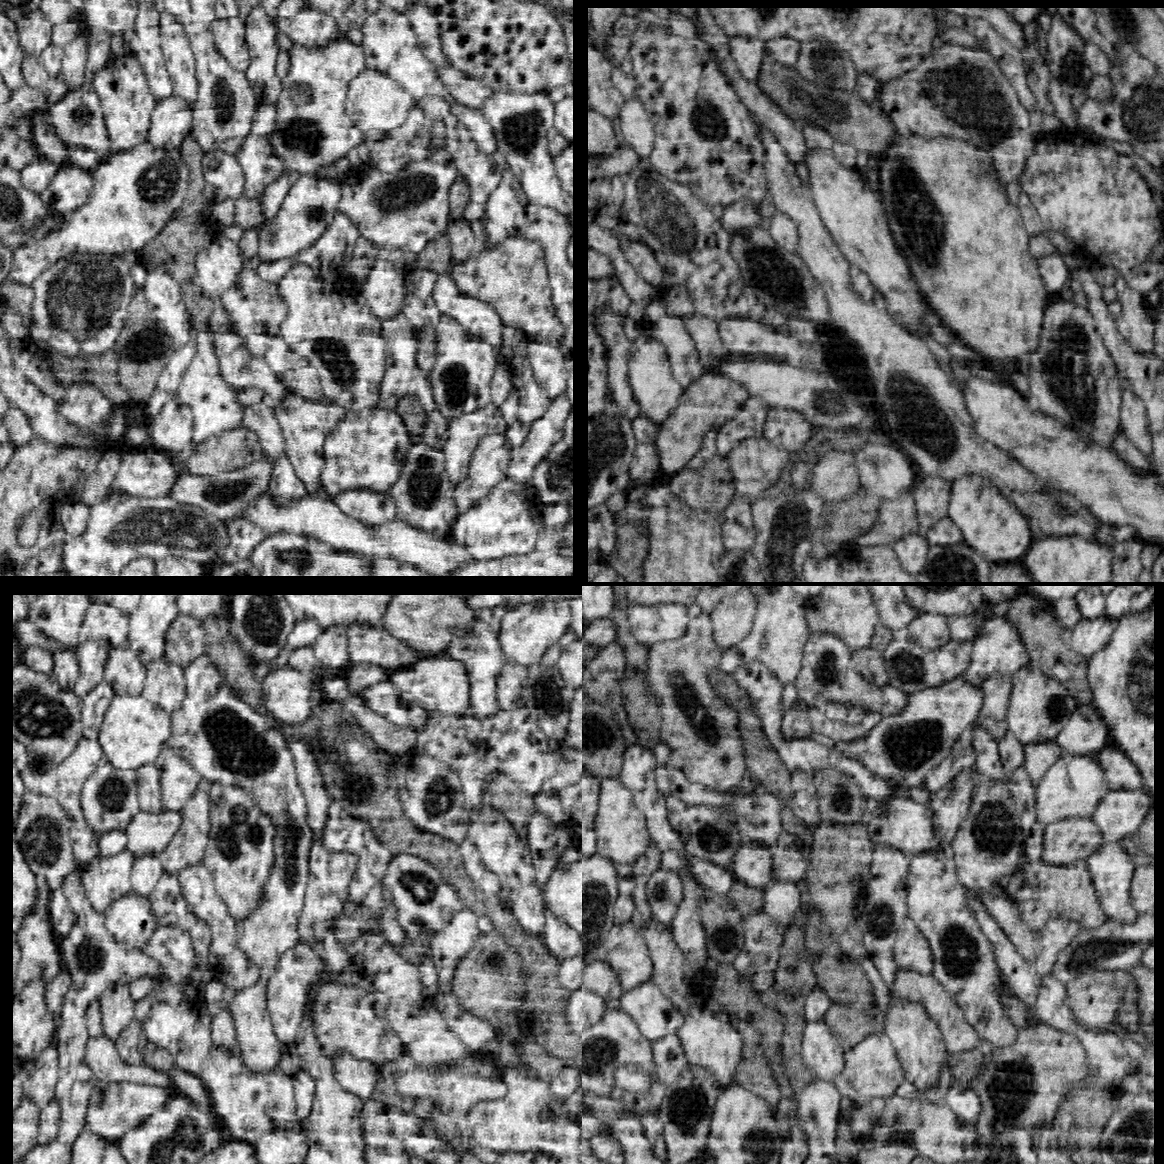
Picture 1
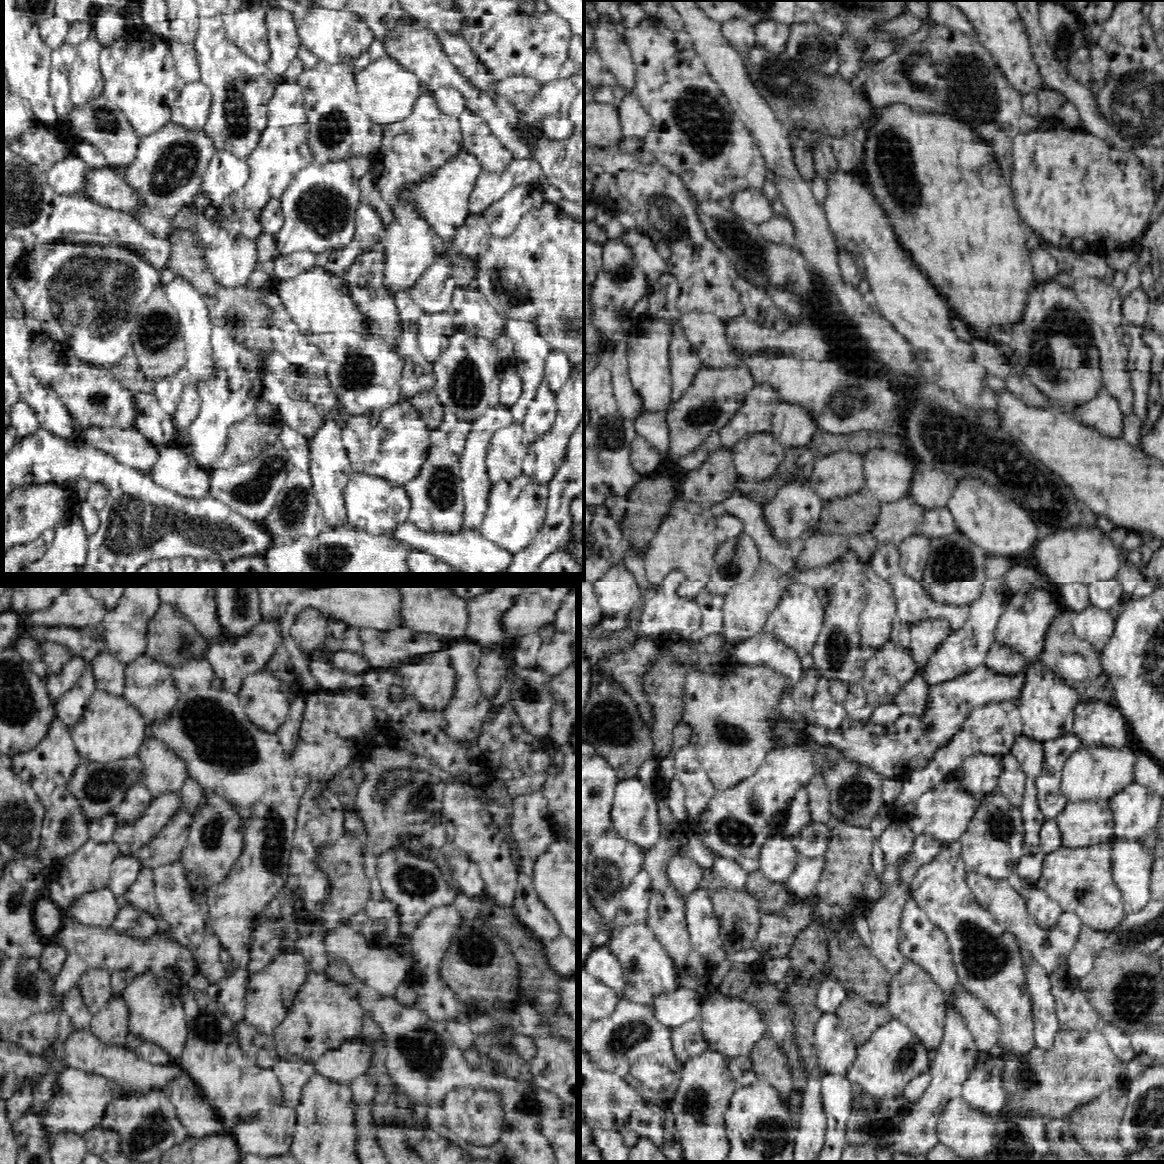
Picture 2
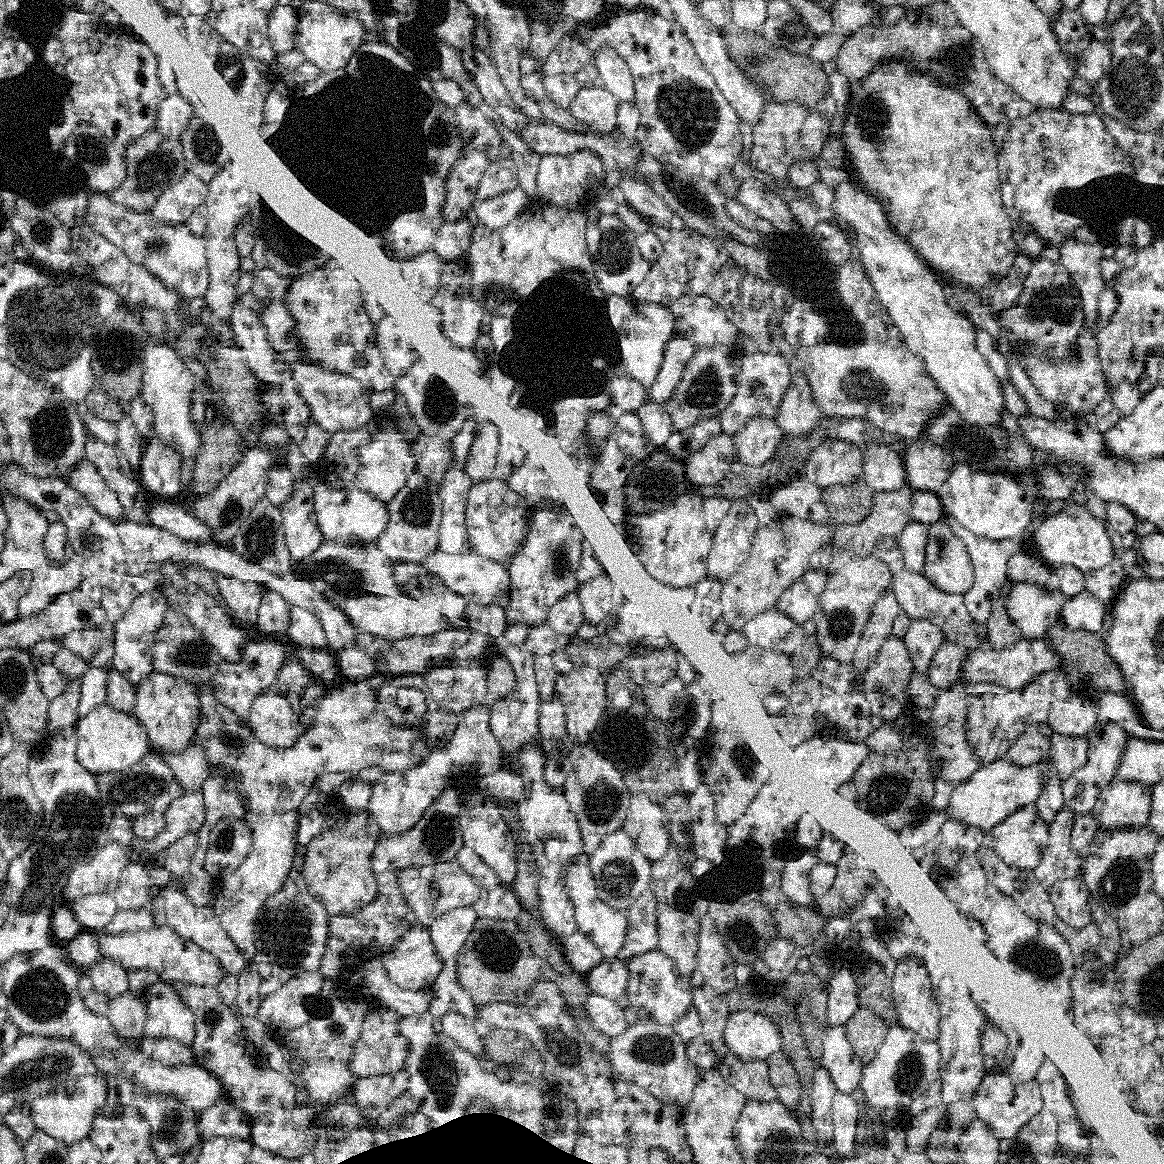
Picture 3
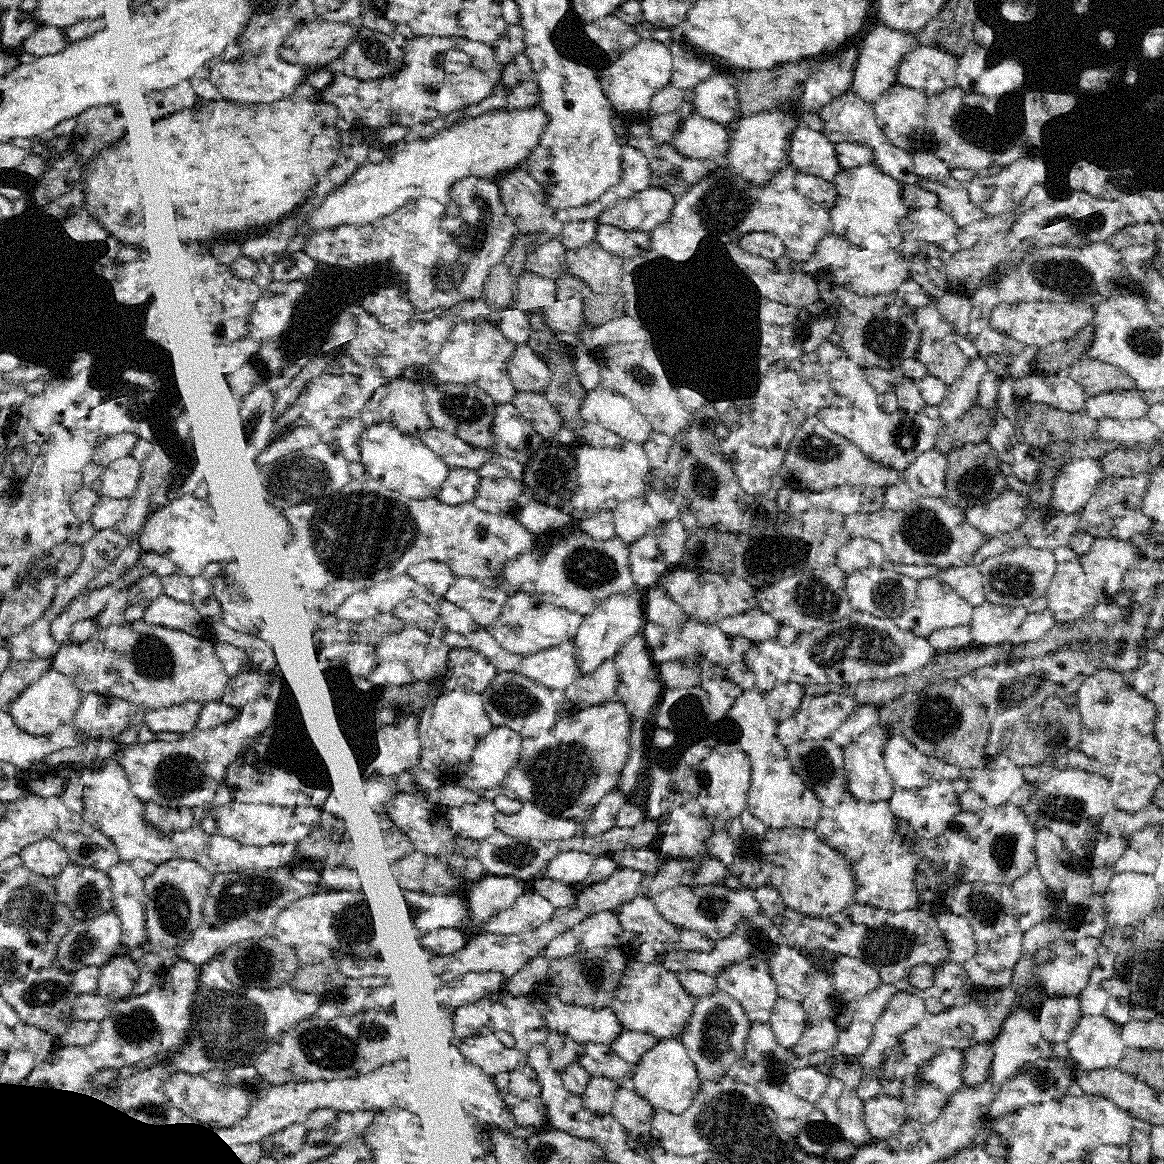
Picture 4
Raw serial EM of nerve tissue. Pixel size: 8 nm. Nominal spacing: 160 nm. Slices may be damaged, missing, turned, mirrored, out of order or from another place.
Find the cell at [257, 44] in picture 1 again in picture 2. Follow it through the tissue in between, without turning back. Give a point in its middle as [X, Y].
[284, 42]

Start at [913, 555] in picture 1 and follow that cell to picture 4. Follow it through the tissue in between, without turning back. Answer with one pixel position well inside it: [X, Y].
[627, 244]

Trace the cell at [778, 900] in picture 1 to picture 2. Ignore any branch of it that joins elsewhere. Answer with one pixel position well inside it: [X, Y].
[802, 884]

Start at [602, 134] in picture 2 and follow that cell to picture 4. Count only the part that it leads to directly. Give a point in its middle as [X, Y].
[119, 478]

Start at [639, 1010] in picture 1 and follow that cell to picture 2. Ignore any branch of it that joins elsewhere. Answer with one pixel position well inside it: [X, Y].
[672, 1009]

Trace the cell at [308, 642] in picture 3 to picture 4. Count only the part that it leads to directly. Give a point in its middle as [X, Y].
[575, 866]

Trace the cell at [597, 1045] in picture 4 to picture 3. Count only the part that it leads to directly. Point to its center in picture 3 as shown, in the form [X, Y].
[94, 693]

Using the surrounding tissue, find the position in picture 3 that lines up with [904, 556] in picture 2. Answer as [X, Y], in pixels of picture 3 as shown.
[897, 541]

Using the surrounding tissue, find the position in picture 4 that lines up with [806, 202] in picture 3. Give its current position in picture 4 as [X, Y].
[262, 286]

